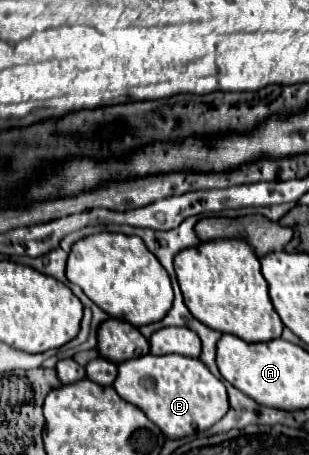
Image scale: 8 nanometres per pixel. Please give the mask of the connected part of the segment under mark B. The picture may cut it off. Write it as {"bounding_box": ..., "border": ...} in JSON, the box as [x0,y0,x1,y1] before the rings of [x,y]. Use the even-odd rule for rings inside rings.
{"bounding_box":[114,354,228,438],"border":[[[146,354],[142,358],[126,360],[118,364],[114,388],[120,398],[138,406],[168,438],[184,438],[204,432],[228,412],[228,394],[224,384],[204,368],[198,358]]]}

